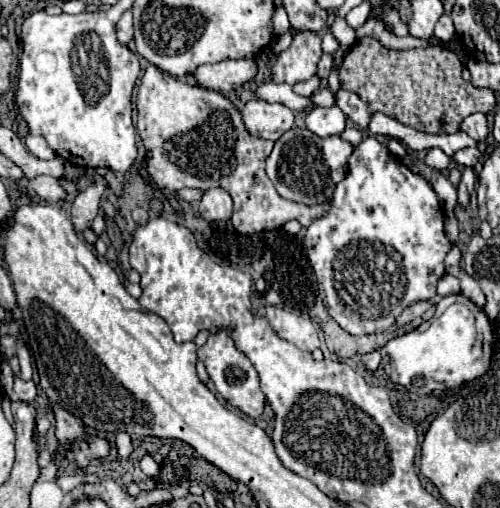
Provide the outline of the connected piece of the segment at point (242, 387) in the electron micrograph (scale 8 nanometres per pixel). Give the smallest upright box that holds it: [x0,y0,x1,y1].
[198,330,264,418]

